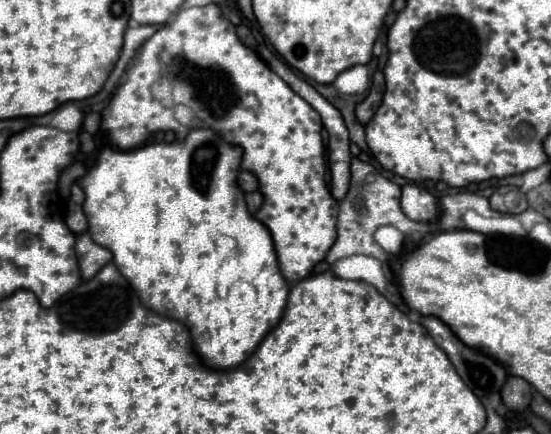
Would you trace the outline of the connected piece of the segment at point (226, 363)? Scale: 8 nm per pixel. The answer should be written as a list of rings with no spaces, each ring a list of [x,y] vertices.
[[[201,127],[201,129],[191,129],[185,139],[177,139],[173,143],[143,145],[143,147],[133,149],[133,151],[117,151],[113,147],[103,145],[97,151],[97,159],[95,159],[93,167],[81,179],[77,179],[77,185],[85,191],[83,211],[85,211],[87,221],[89,221],[91,239],[95,239],[95,243],[99,243],[101,247],[107,247],[113,253],[113,263],[119,267],[121,275],[131,283],[131,287],[139,291],[139,297],[147,309],[187,323],[187,327],[193,333],[191,337],[195,343],[195,351],[201,355],[201,359],[209,367],[215,367],[215,369],[231,369],[231,367],[237,367],[239,363],[243,363],[257,349],[261,339],[279,323],[279,319],[285,311],[285,305],[287,305],[287,295],[289,295],[289,283],[281,277],[271,233],[259,219],[255,219],[247,211],[245,193],[237,185],[241,155],[243,155],[241,147],[227,143],[213,129]]]

